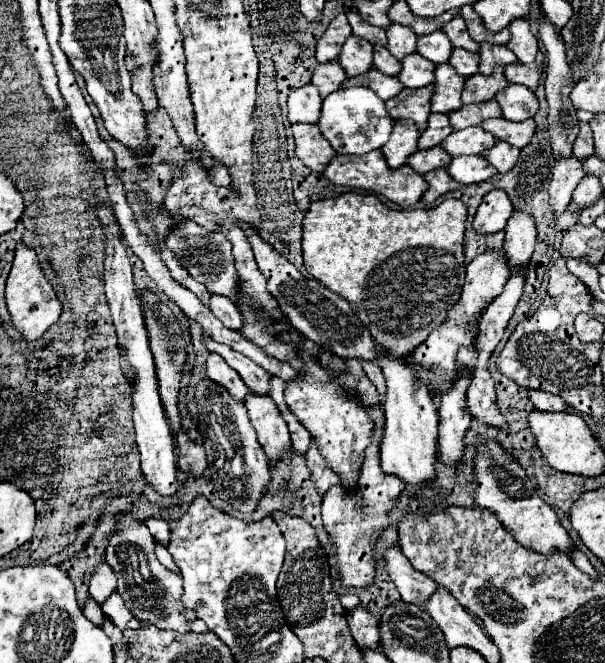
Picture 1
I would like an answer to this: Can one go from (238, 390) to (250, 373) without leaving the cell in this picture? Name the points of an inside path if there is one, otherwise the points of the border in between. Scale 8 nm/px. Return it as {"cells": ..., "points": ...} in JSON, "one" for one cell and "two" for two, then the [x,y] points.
{"cells":"two","points":[[225,362],[229,367],[233,368],[233,371],[237,372],[237,375],[240,375],[240,378],[248,386],[249,390]]}

